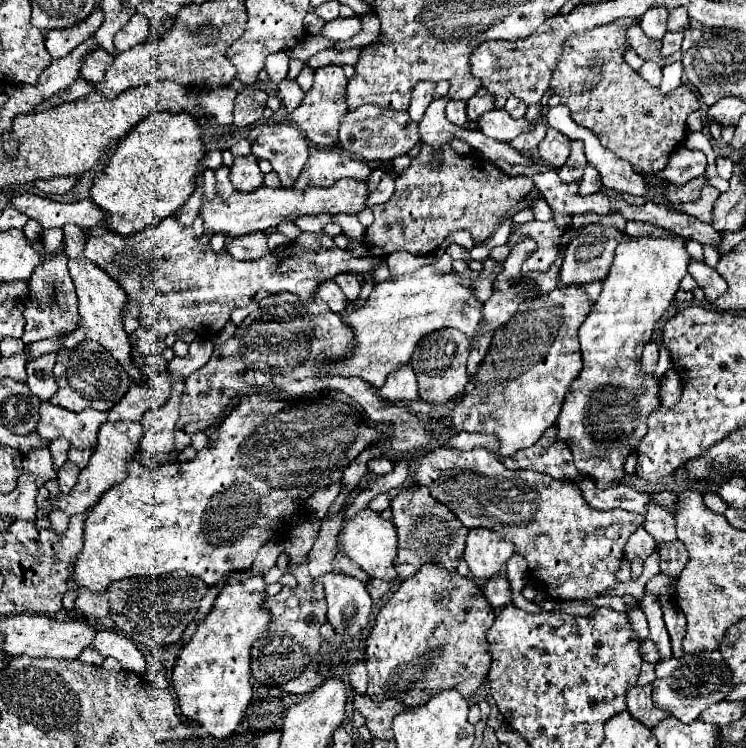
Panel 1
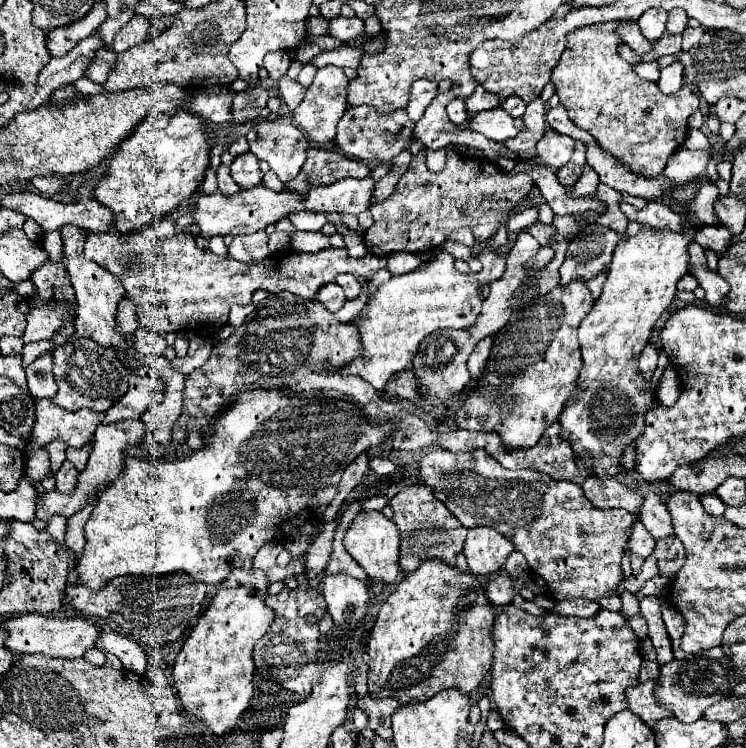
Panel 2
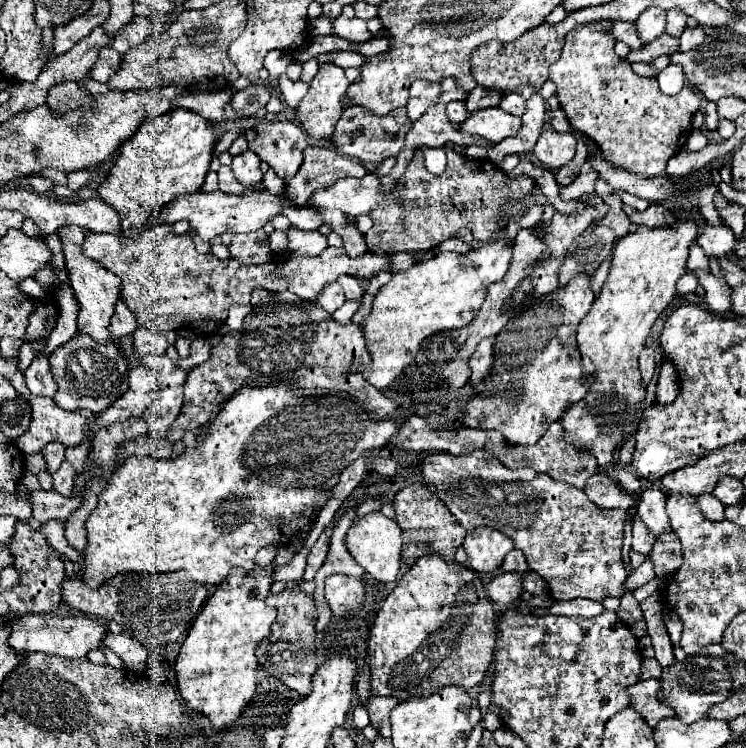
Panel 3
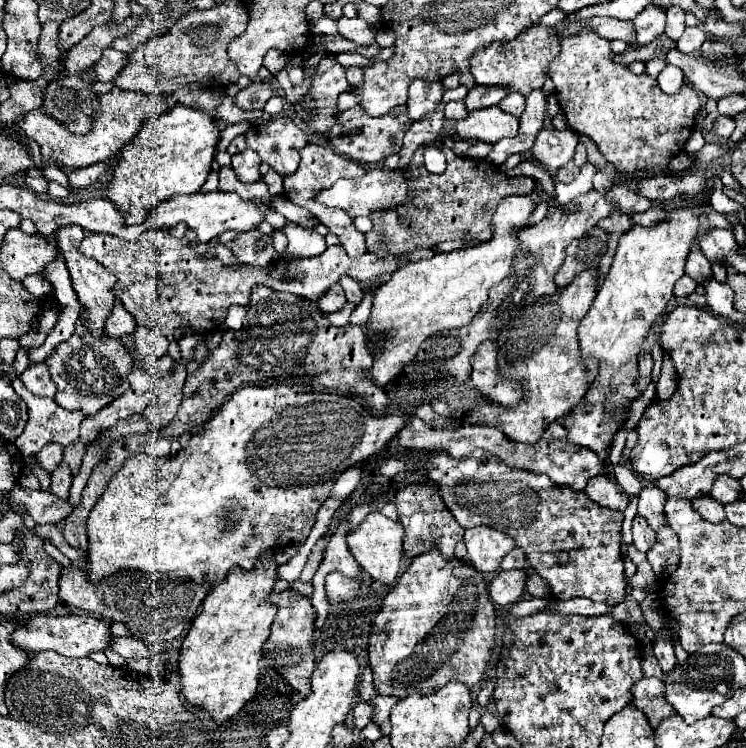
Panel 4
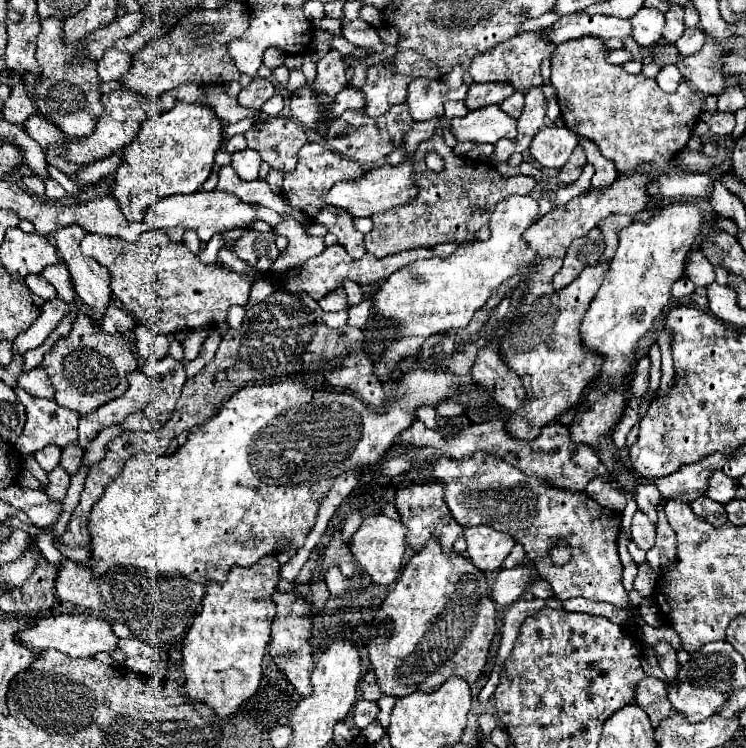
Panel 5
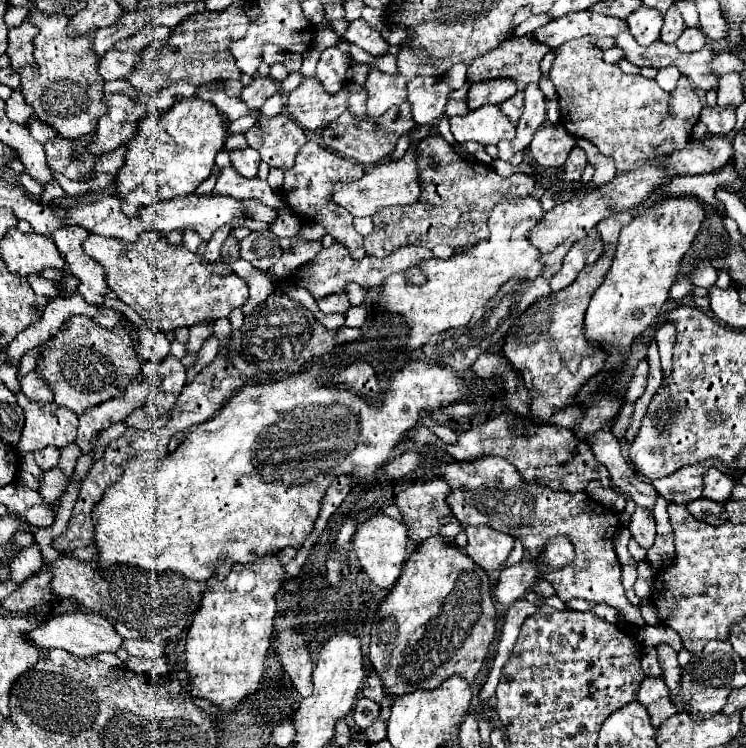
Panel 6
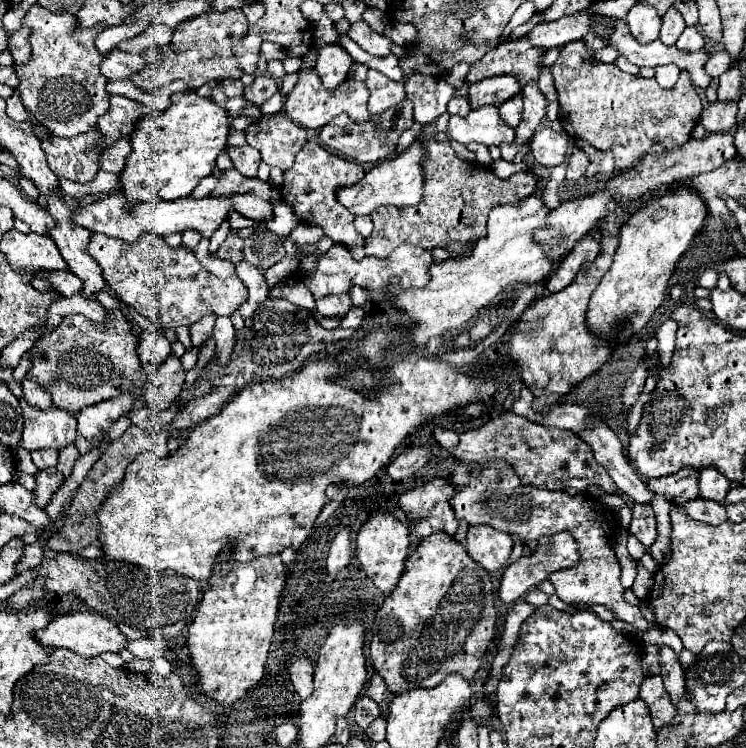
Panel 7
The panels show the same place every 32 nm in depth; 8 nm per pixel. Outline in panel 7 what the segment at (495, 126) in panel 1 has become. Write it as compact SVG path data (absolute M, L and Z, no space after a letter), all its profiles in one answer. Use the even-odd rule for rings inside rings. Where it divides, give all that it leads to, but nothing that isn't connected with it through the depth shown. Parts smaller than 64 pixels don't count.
M486 106L480 110L472 110L468 118L454 116L448 120L448 134L452 140L468 144L480 142L486 146L502 144L514 140L514 130L508 128L498 114L498 108Z

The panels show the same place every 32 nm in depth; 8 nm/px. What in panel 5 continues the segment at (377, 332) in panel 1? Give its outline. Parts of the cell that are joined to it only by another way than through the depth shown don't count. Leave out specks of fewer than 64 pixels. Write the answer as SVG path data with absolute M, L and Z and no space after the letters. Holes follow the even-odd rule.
M508 196L496 204L490 216L492 234L486 242L460 246L448 258L434 256L430 260L418 260L414 262L414 272L406 272L402 268L402 272L394 272L382 288L378 288L374 314L400 324L396 342L386 348L374 368L378 380L388 380L400 358L414 356L428 336L446 332L448 328L468 326L474 312L482 308L496 288L510 276L536 272L538 254L522 240L522 234L538 220L538 210L538 202L532 196ZM414 276L420 276L422 280L418 282Z

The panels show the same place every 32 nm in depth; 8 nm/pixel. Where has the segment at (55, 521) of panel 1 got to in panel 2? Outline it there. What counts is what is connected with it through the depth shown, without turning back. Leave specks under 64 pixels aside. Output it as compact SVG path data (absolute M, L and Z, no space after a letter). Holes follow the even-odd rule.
M52 516L52 520L48 520L48 526L44 528L56 545L63 547L64 532L66 532L66 518L64 516Z

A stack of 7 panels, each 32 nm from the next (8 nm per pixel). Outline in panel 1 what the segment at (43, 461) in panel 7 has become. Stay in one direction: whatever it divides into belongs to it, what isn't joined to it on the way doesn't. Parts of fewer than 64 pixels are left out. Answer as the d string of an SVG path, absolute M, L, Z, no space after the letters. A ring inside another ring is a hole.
M54 440L54 442L50 442L50 446L48 446L48 450L50 450L50 454L52 454L52 462L54 462L54 470L58 470L68 458L66 458L66 452L68 452L68 448L70 448L70 444L66 442L66 440Z

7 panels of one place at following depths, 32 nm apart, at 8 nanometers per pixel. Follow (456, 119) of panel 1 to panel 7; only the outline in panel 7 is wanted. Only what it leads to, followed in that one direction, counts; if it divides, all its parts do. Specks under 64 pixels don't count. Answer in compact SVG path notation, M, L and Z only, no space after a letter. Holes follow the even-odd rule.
M466 96L452 98L452 100L448 102L448 114L450 114L450 116L468 116L470 110L472 110L472 108L470 108L470 102L468 102Z

